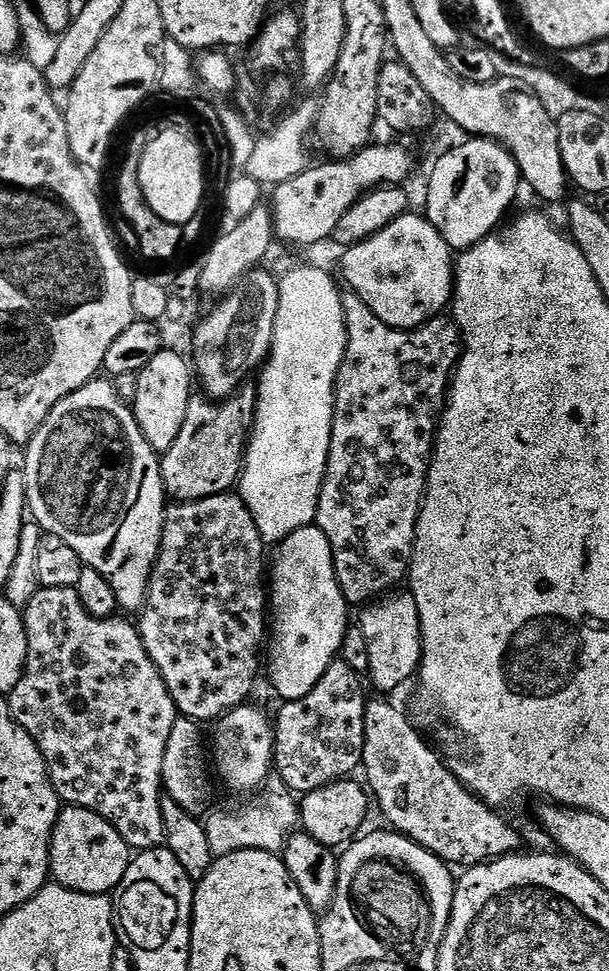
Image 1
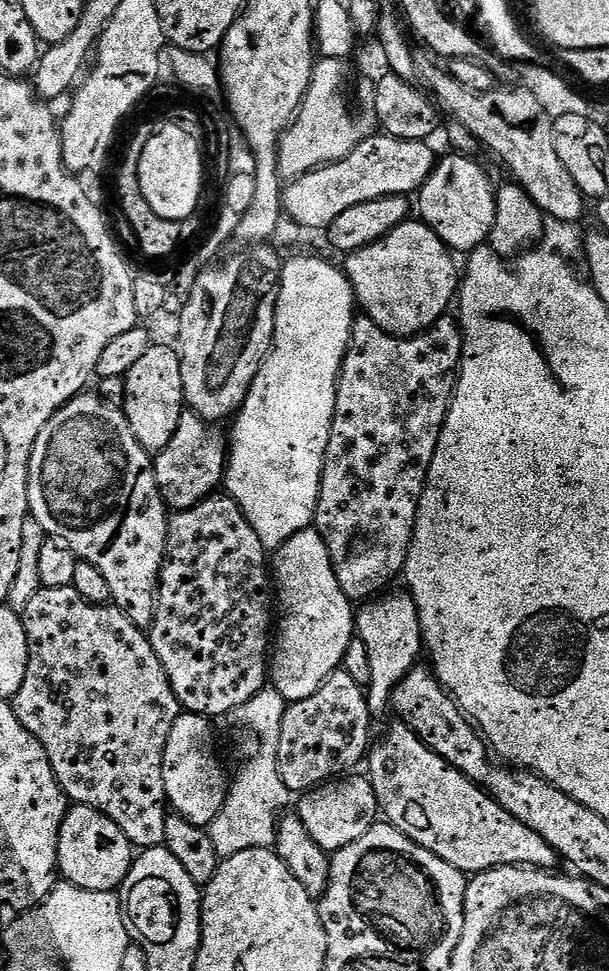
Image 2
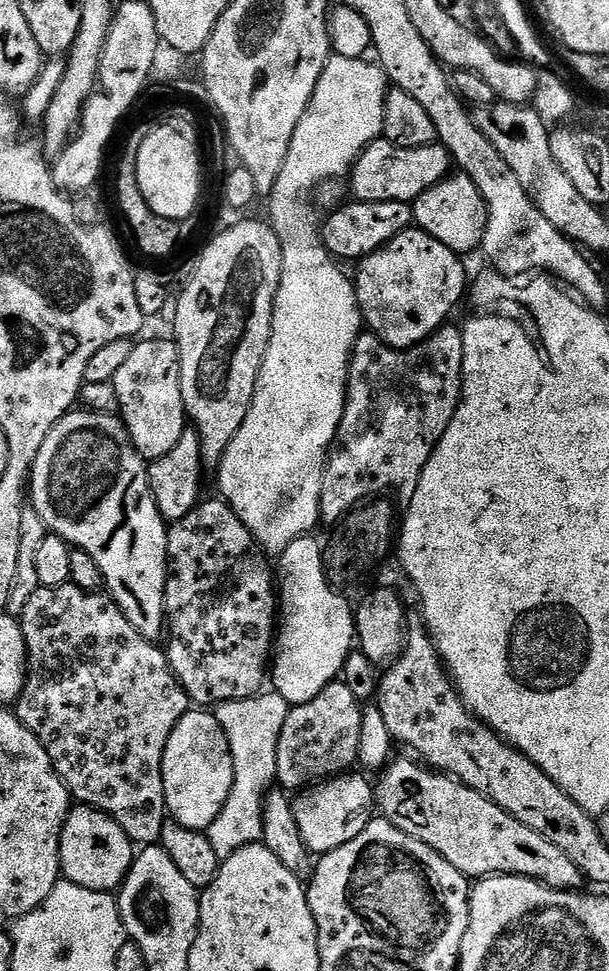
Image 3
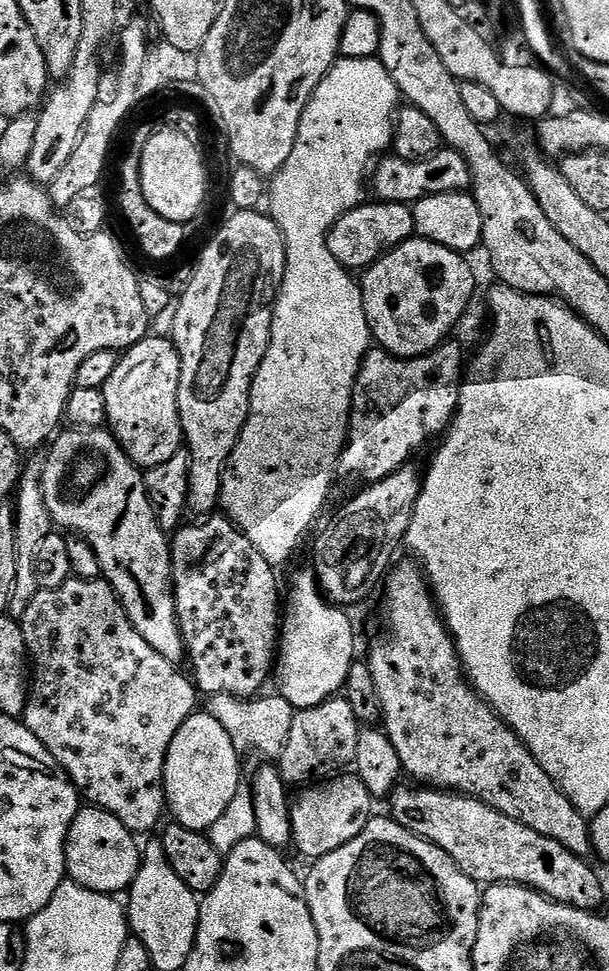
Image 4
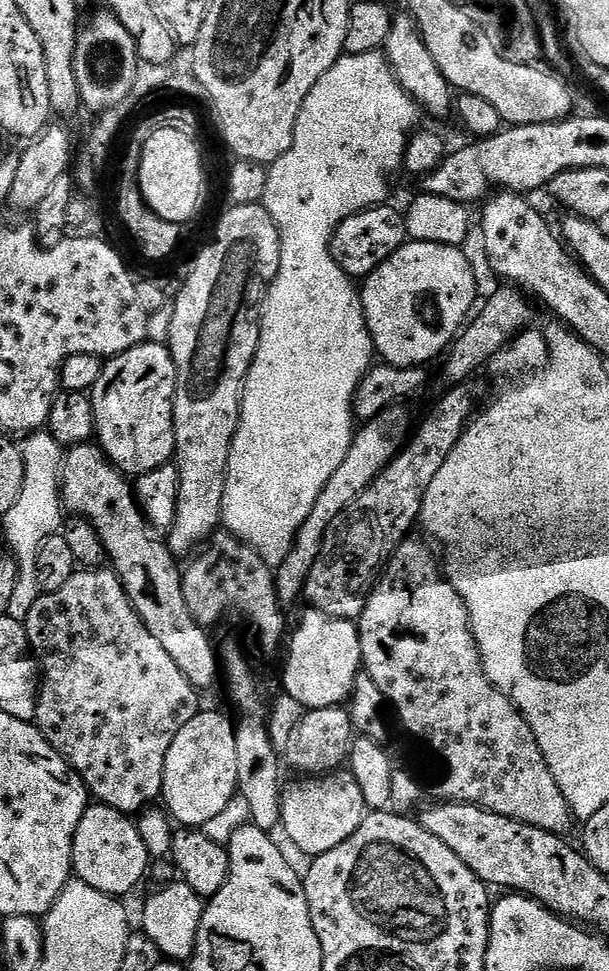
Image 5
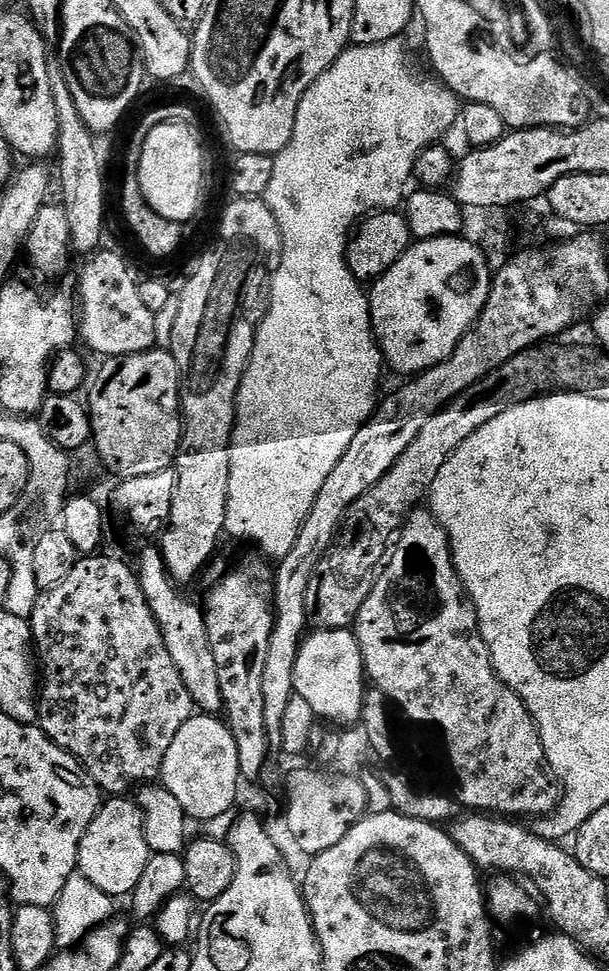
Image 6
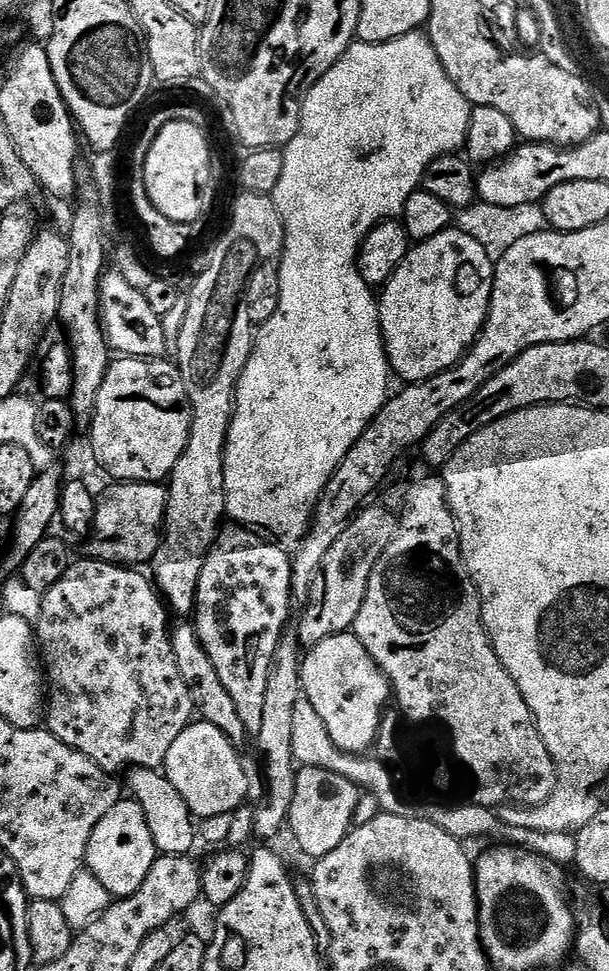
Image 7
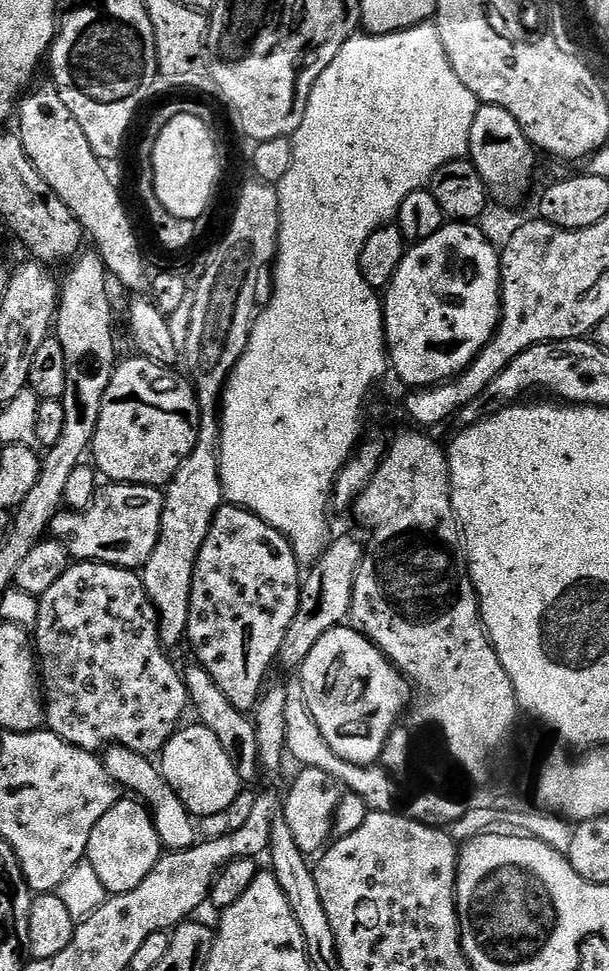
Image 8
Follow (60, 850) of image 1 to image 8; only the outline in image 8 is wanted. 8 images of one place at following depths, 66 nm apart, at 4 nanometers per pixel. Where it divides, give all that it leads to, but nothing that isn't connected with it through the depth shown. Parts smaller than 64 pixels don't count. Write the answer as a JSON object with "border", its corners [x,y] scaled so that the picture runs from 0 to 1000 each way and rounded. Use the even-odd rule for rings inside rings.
{"border":[[[200,822],[181,834],[161,842],[144,864],[141,888],[167,904],[172,920],[195,921],[220,917],[246,900],[250,893],[261,888],[266,870],[250,838],[228,823]]]}

